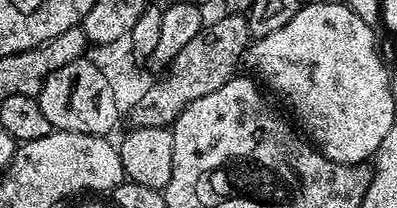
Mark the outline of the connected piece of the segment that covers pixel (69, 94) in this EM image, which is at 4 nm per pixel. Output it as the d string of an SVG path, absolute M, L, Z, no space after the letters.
M87 57L70 61L70 65L62 65L62 69L54 69L54 73L46 77L38 98L46 121L50 121L52 128L58 131L108 137L122 116L105 74Z

